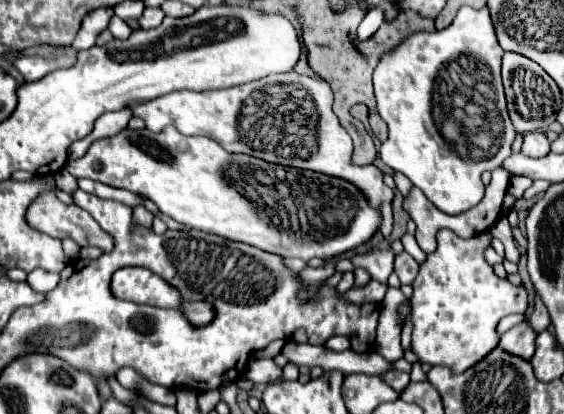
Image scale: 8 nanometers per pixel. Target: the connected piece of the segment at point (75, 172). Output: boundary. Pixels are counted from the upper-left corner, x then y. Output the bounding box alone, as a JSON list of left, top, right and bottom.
[66,128,380,260]

